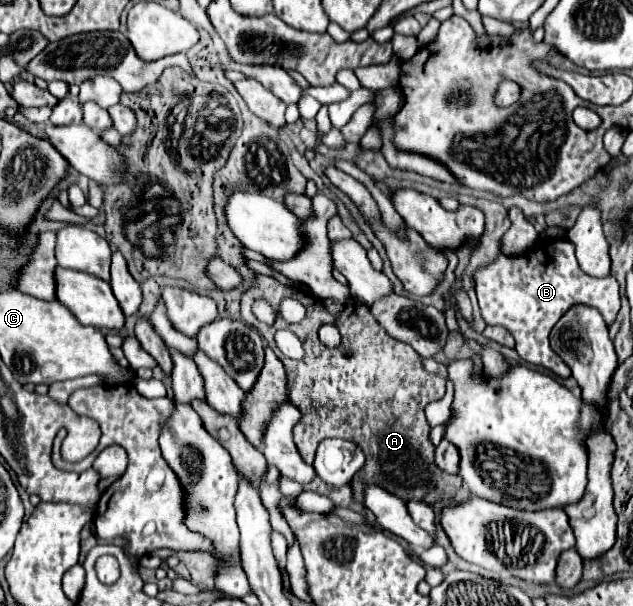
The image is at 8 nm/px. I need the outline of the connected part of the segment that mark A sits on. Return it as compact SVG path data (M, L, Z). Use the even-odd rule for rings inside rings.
M258 276L256 284L242 294L240 310L242 320L252 324L268 340L286 368L288 402L302 414L292 430L292 438L306 464L314 462L320 440L344 438L362 446L366 454L366 466L356 474L356 480L376 484L404 502L418 498L434 504L454 498L456 490L462 486L462 478L446 474L434 464L434 446L428 440L430 428L424 416L426 404L444 396L446 380L440 374L426 372L412 346L390 338L376 318L372 318L372 312L364 302L356 302L356 298L350 296L342 314L332 320L332 314L328 314L322 300L314 298L304 288L284 286L270 276ZM256 298L266 298L274 310L278 310L282 298L298 298L306 308L306 318L300 324L284 320L284 324L276 322L274 326L266 326L252 314L252 302ZM328 322L334 322L340 328L342 344L338 348L328 348L318 340L318 328ZM282 328L292 328L302 340L302 360L290 360L276 348L274 334ZM348 350L352 350L352 356L346 356Z

